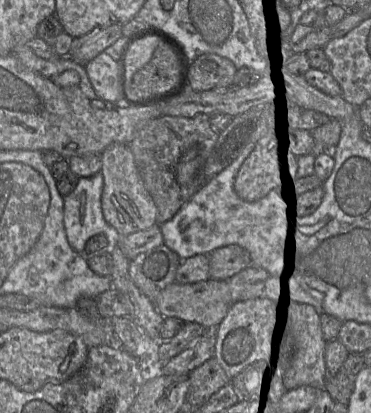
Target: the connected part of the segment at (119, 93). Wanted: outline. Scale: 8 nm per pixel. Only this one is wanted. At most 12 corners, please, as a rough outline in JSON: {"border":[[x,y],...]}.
{"border":[[102,52],[85,65],[99,98],[124,102],[121,64]]}

